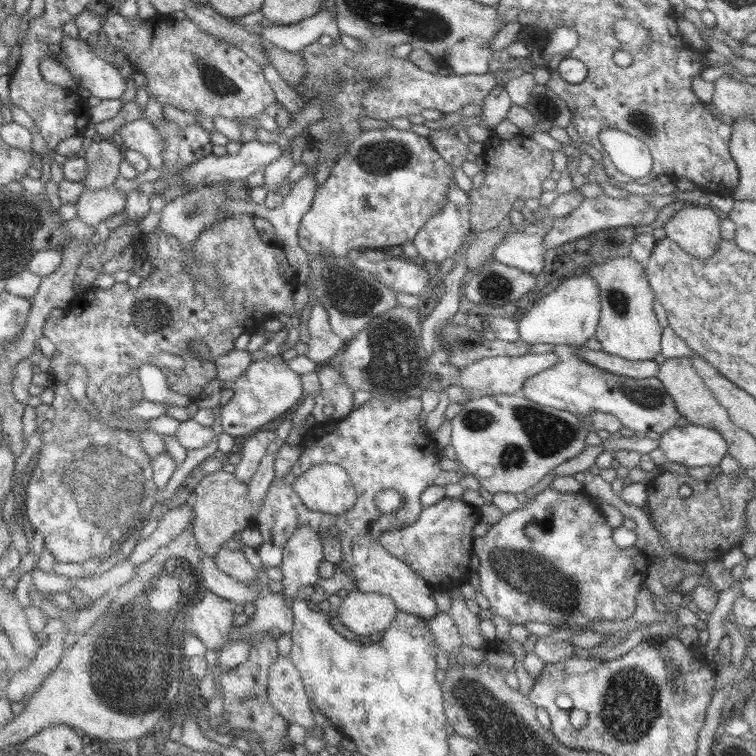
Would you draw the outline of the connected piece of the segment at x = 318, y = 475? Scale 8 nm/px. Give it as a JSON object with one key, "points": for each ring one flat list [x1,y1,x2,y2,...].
{"points":[[319,464,295,478,293,492,307,509,340,515,355,502,353,485,337,465]]}

